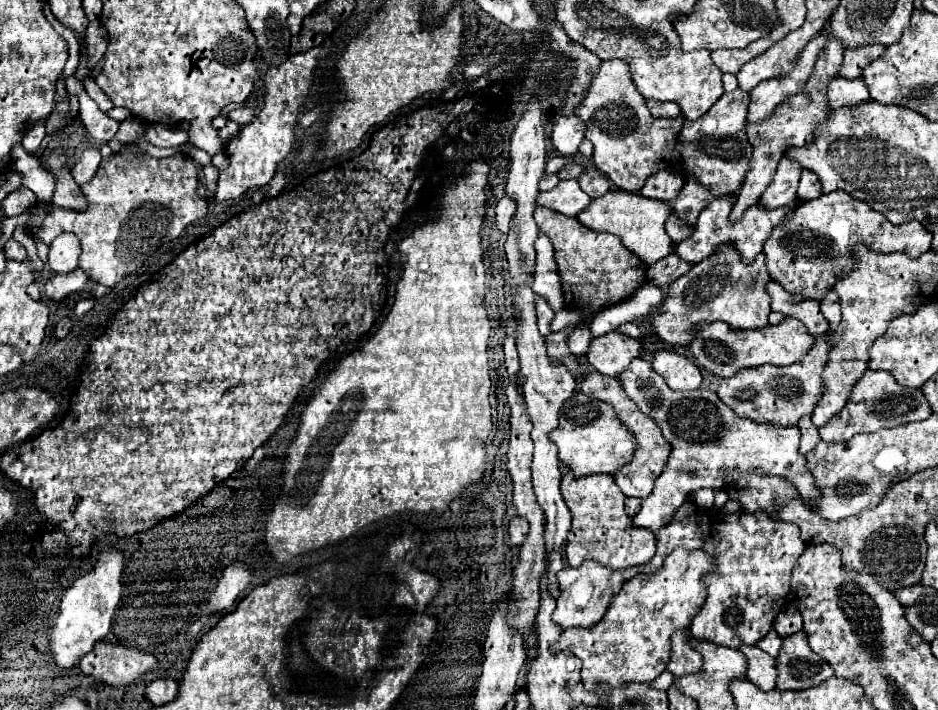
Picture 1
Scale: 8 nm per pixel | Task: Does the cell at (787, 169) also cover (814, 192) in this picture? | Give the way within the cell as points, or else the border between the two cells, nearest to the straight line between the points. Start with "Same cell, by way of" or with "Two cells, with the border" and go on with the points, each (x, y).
Two cells, with the border (798, 201), (798, 182), (800, 182), (800, 174), (802, 174), (803, 167)

